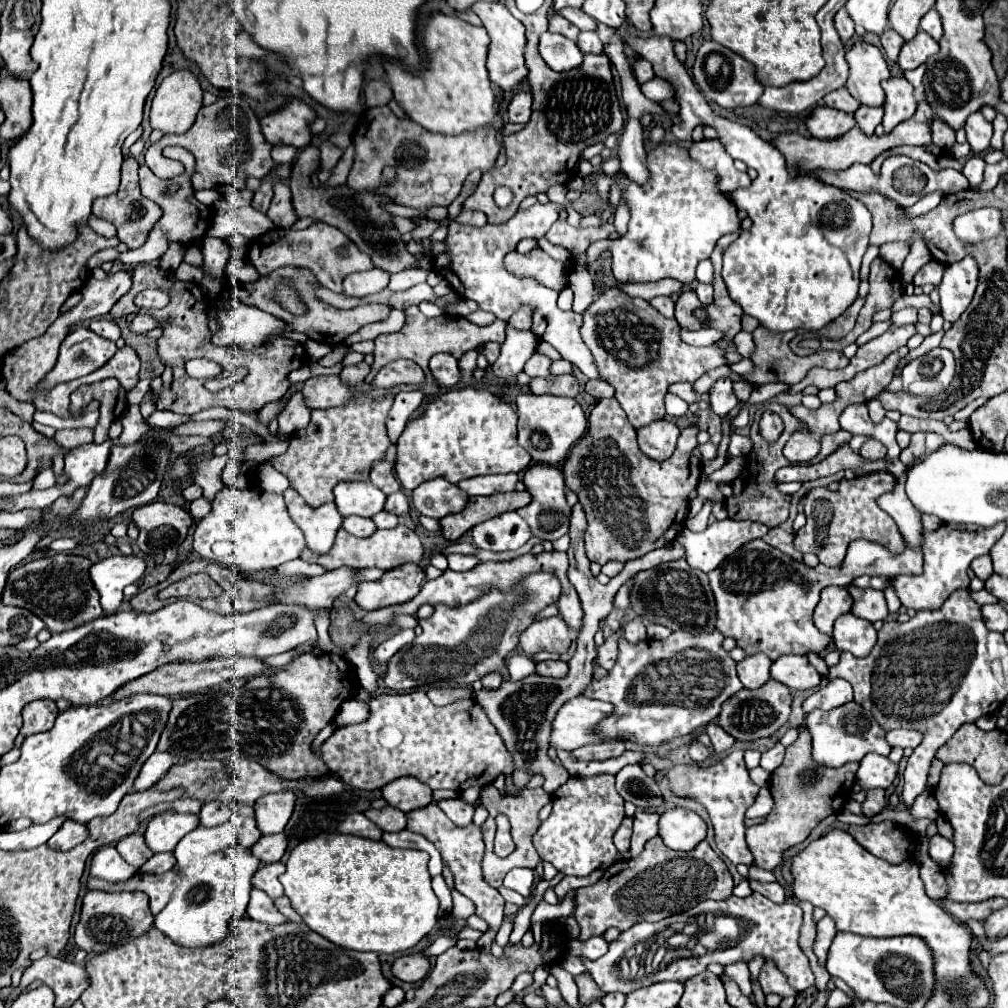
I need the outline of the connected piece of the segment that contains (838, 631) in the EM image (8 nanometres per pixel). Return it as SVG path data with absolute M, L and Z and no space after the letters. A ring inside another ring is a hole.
M845 613L837 617L833 629L833 643L839 651L849 651L855 657L867 657L877 643L877 631L865 619Z

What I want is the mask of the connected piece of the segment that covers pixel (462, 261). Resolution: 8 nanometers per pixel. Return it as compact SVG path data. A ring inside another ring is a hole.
M535 203L531 209L521 209L521 215L511 217L502 225L487 224L483 228L475 228L449 223L449 237L445 241L449 245L449 253L435 257L435 271L451 283L455 293L459 293L465 299L473 299L479 305L479 309L493 313L501 321L509 321L511 313L517 311L523 303L533 305L535 315L531 331L539 339L551 343L567 361L579 367L589 379L601 379L599 371L595 369L591 351L579 335L583 317L575 315L573 311L561 311L557 307L557 293L553 289L541 285L531 277L515 277L513 273L507 273L507 269L503 267L503 257L517 247L519 239L545 235L551 229L551 225L559 219L559 213L563 209L565 205Z

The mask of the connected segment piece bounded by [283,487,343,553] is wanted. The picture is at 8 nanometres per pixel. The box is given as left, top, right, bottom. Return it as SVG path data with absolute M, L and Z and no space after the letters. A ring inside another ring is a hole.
M287 489L285 493L285 505L291 515L291 519L297 523L297 527L303 531L305 541L309 549L317 553L327 553L335 543L335 533L341 527L343 517L337 511L335 503L325 503L317 509L311 509L295 489Z

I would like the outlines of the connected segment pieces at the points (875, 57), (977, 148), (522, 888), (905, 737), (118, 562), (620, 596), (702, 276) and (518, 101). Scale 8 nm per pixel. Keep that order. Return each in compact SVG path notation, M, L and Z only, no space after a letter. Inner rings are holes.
M855 43L845 57L851 69L845 85L849 93L861 101L861 105L883 105L885 93L881 81L889 79L889 67L883 59L883 53L875 45Z
M973 113L973 115L967 117L965 131L967 131L967 141L971 145L971 151L985 153L989 149L989 141L991 141L991 135L993 135L993 125L981 113Z
M513 869L511 873L507 873L505 887L521 893L523 897L531 897L531 887L533 887L533 871L529 869Z
M893 729L887 733L887 743L891 747L917 747L923 741L923 733L915 729Z
M115 555L91 565L89 577L101 597L105 613L113 613L123 601L123 589L139 581L145 573L145 561L135 555Z
M625 583L625 585L619 589L619 593L615 595L615 607L617 607L617 609L627 609L627 607L629 607L629 595L631 595L631 585Z
M701 261L697 265L697 281L699 283L713 283L713 265L711 261Z
M517 93L509 103L509 123L525 125L531 117L531 93Z

